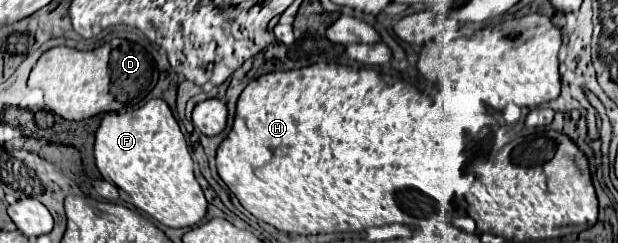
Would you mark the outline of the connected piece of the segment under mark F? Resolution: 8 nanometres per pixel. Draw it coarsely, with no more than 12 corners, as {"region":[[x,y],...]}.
{"region":[[162,99],[106,113],[94,163],[126,203],[192,227],[208,203]]}

